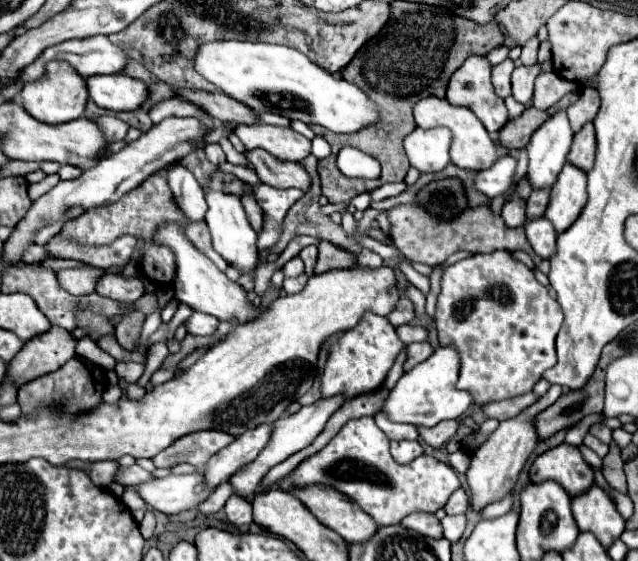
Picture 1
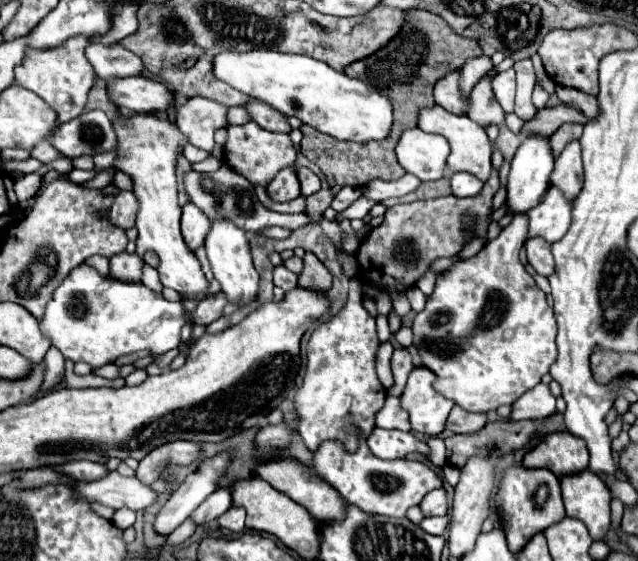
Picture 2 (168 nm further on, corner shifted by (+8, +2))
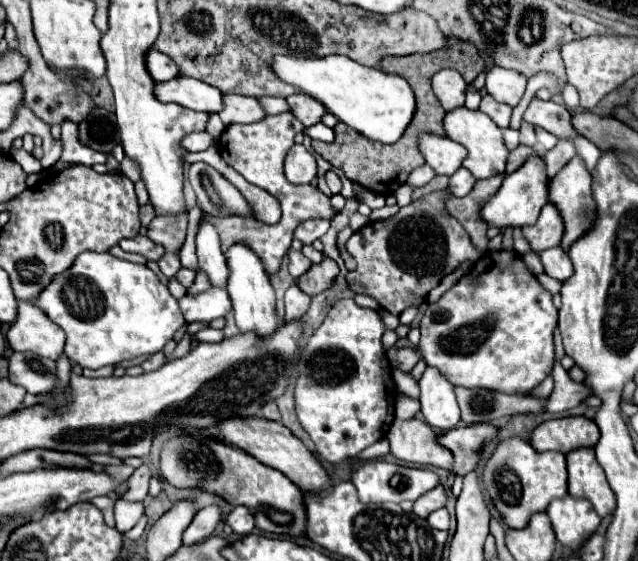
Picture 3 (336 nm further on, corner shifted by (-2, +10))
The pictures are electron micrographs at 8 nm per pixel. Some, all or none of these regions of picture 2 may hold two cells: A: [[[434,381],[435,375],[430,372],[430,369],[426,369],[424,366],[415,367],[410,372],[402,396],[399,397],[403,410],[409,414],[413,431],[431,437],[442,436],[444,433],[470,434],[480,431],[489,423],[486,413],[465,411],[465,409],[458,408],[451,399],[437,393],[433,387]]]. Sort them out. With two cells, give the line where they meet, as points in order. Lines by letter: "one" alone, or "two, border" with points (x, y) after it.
A: two, border (455, 404), (448, 413), (444, 426), (445, 432)

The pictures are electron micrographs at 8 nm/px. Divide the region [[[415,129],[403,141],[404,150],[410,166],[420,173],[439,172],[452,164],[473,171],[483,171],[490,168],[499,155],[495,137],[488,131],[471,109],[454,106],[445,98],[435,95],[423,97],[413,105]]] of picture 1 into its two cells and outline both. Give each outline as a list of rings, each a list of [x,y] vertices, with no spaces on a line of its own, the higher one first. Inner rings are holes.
[[[429,95],[429,97],[423,97],[413,105],[413,117],[416,126],[424,129],[447,127],[447,130],[451,132],[449,157],[452,164],[462,169],[483,171],[490,168],[493,161],[500,156],[495,137],[489,135],[482,122],[467,107],[454,106],[445,98]]]
[[[415,127],[403,141],[410,166],[420,173],[439,172],[450,164],[451,132],[447,127]]]

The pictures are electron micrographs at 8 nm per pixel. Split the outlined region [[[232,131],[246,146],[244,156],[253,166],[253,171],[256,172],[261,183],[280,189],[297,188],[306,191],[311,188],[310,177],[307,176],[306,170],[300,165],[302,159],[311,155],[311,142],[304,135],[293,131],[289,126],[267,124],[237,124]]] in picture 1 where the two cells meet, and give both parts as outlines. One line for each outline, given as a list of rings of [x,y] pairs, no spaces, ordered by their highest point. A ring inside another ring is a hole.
[[[237,124],[236,128],[232,130],[238,136],[238,139],[246,146],[246,150],[260,148],[266,150],[270,155],[274,155],[274,158],[278,158],[284,162],[300,162],[302,159],[311,155],[310,140],[304,137],[304,135],[293,131],[291,127],[282,127],[276,125],[267,124]]]
[[[260,148],[245,150],[244,156],[261,183],[280,189],[297,188],[306,191],[311,188],[310,177],[300,162],[281,161]]]

